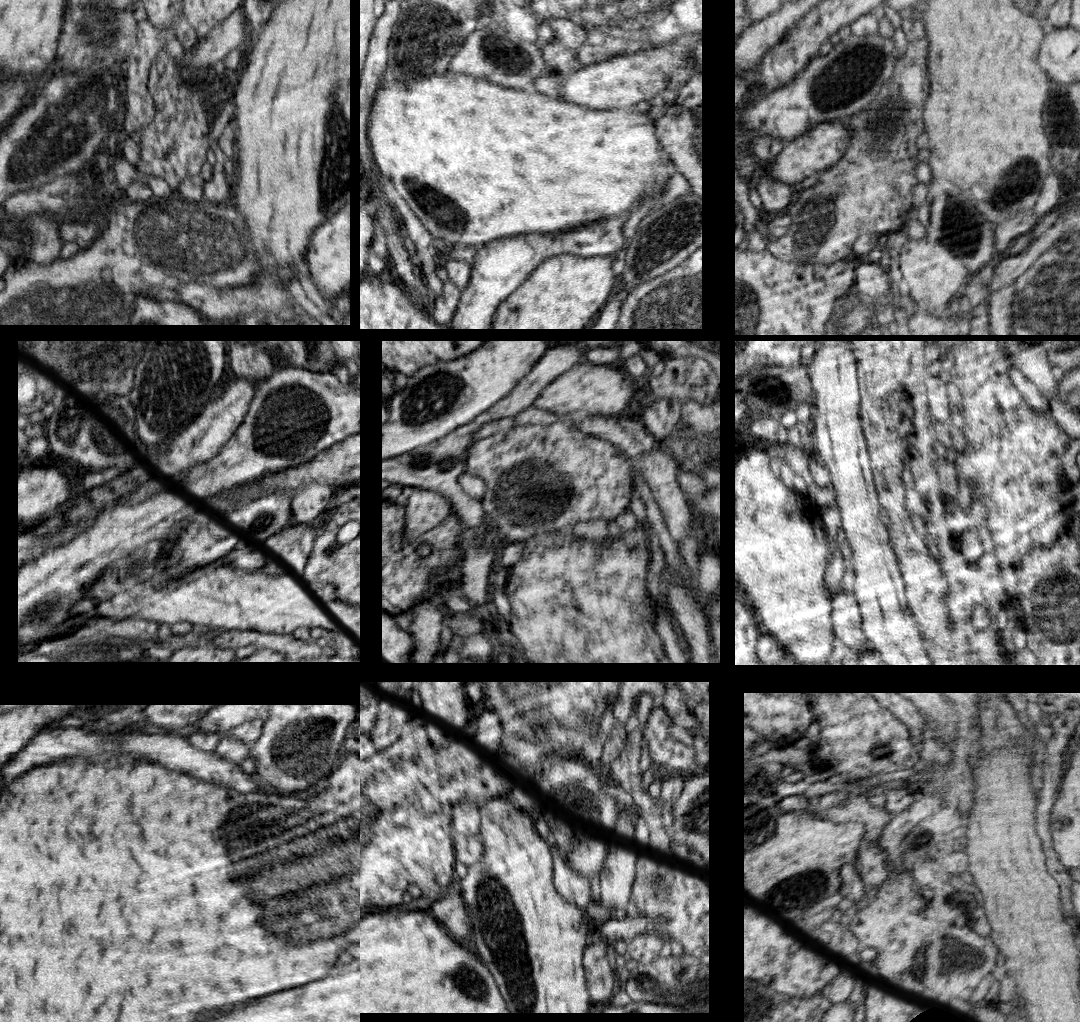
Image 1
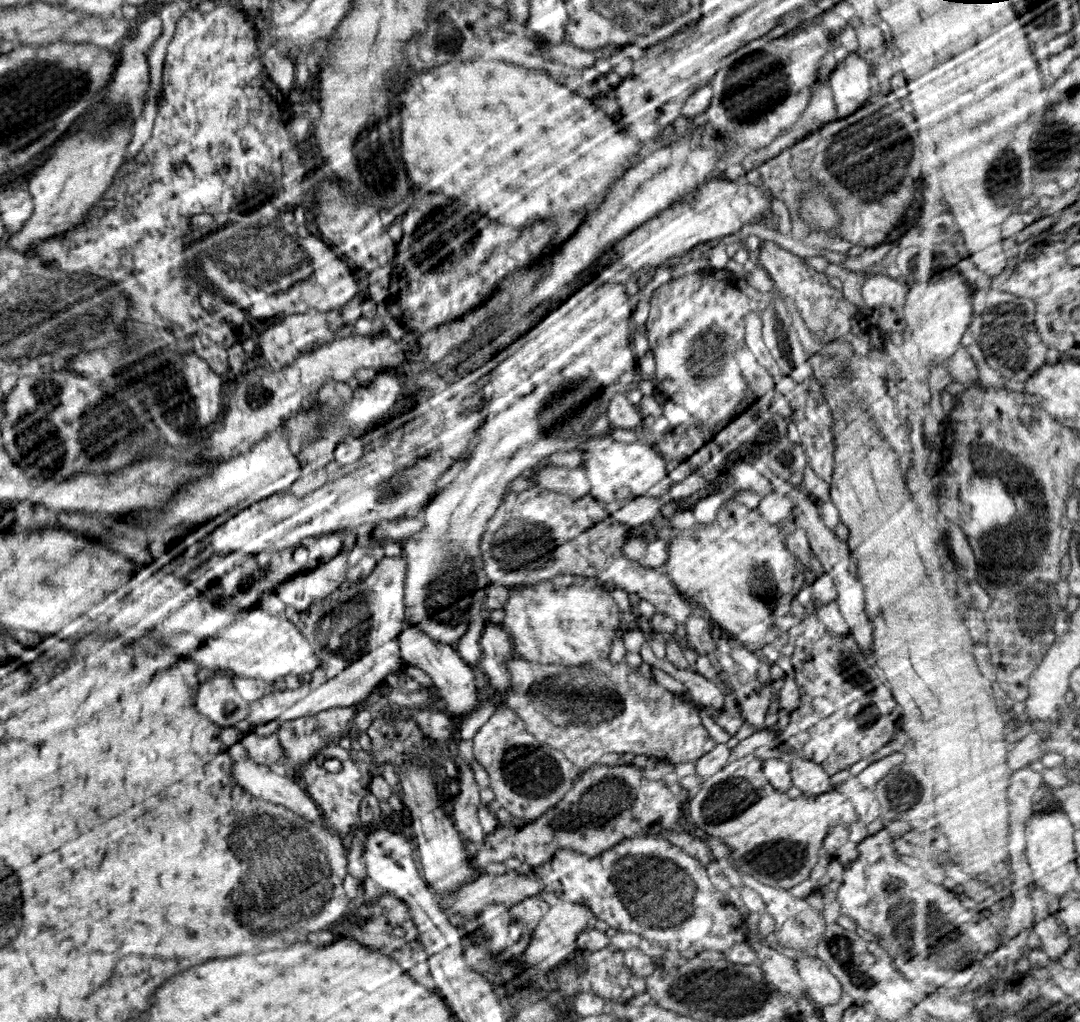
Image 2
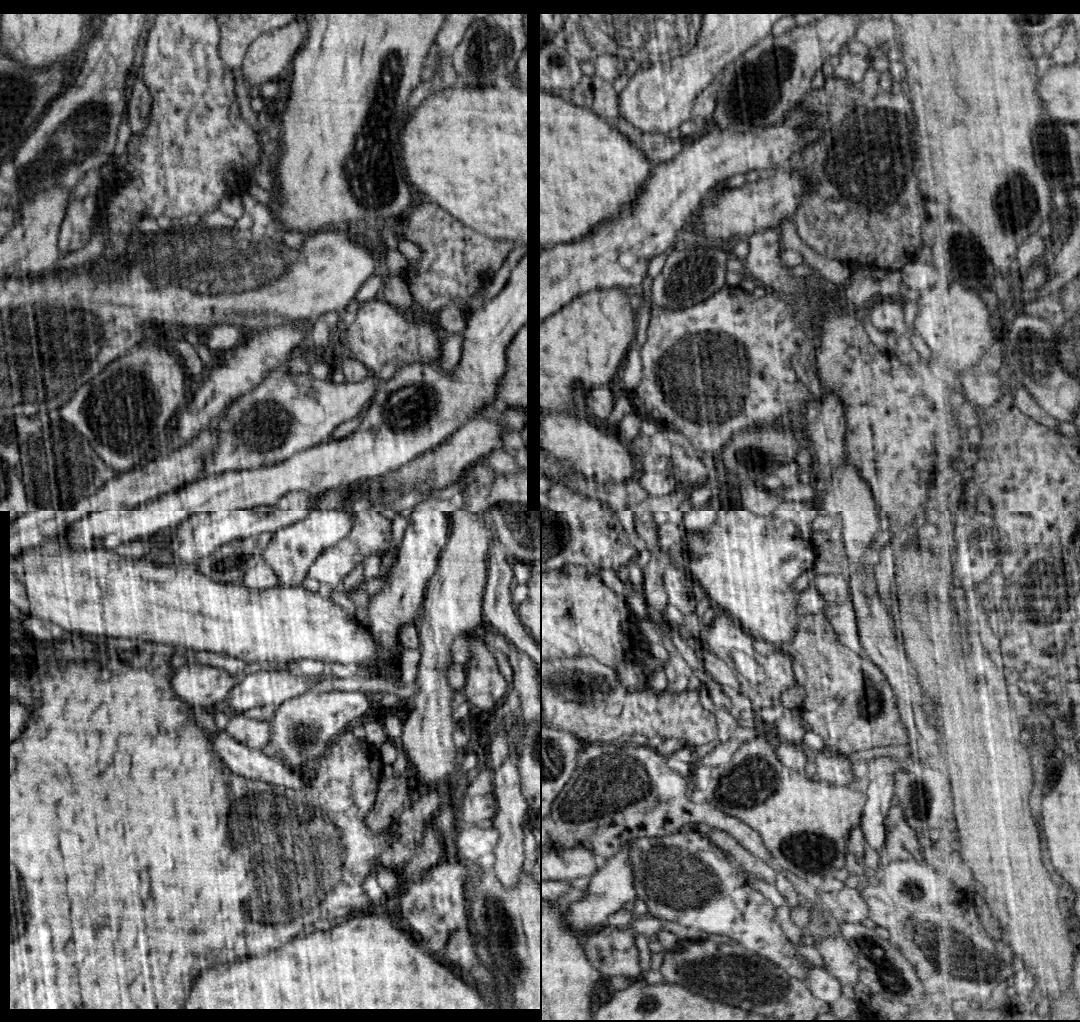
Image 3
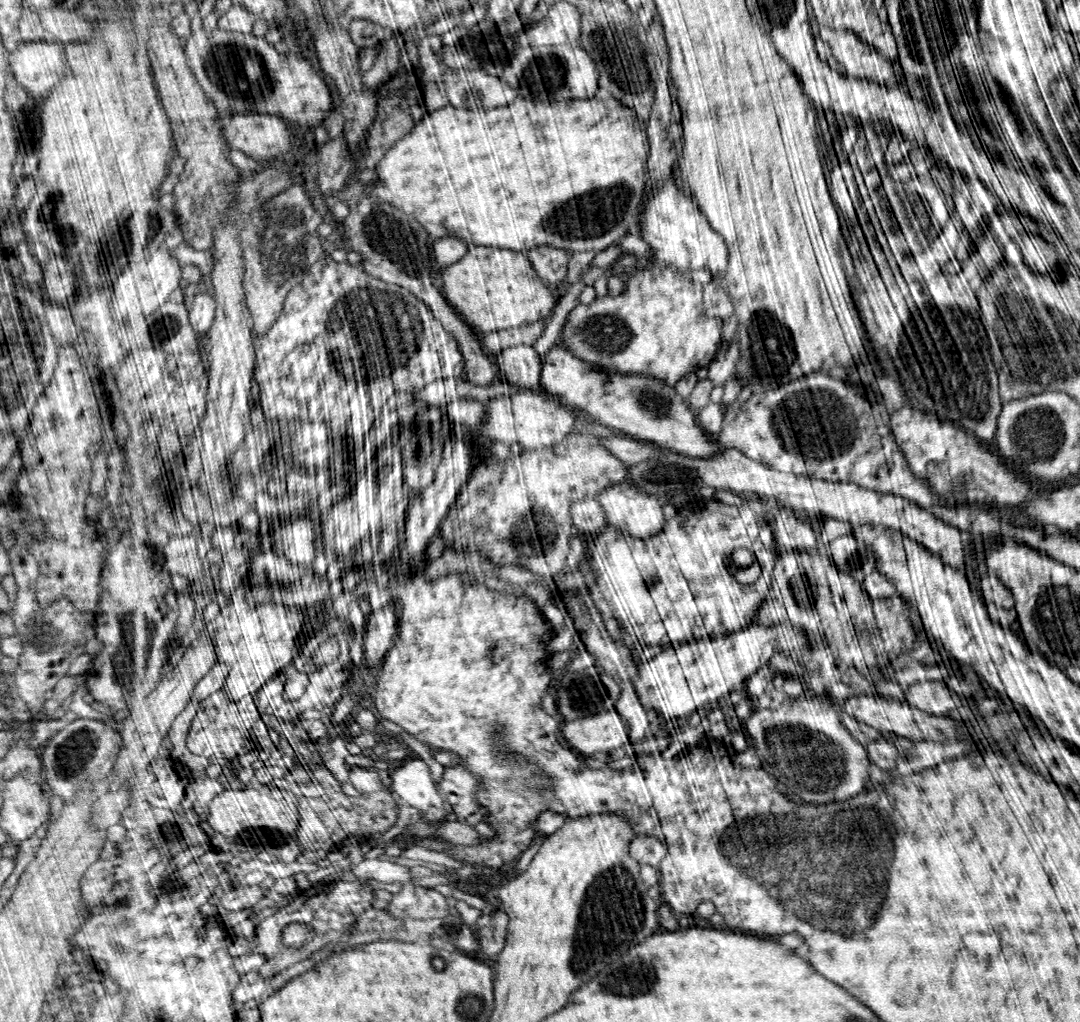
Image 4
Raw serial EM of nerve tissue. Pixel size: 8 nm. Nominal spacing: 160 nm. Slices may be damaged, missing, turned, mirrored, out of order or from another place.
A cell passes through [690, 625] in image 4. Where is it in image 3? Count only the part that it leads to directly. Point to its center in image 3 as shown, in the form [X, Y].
[372, 532]

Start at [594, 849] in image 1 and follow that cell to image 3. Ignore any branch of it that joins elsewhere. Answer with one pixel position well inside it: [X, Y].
[571, 864]

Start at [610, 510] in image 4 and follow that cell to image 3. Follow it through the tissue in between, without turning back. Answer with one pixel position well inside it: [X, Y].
[383, 605]

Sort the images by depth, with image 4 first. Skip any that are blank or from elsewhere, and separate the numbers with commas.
4, 1, 3, 2

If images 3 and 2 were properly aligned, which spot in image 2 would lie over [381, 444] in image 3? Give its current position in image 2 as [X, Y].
[382, 457]

